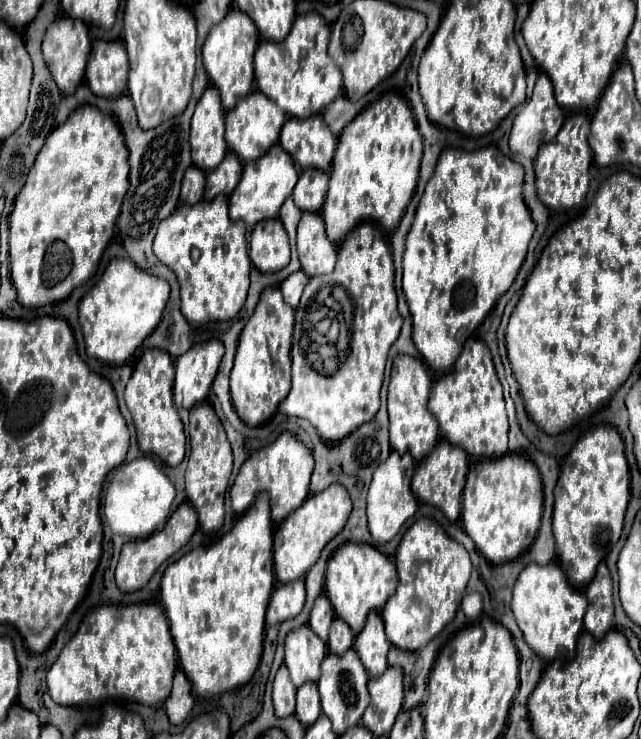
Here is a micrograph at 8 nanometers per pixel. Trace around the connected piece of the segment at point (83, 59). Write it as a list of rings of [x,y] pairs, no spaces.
[[[61,17],[47,29],[47,35],[43,41],[43,57],[49,65],[53,79],[57,81],[57,87],[61,89],[61,93],[65,93],[65,95],[75,93],[75,89],[83,81],[89,51],[91,51],[91,39],[89,39],[89,29],[83,21],[73,21],[69,17]]]

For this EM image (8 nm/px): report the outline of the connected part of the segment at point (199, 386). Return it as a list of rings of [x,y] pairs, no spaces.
[[[211,339],[193,345],[185,355],[177,359],[173,385],[173,401],[177,407],[191,409],[195,403],[207,399],[223,351],[223,343]]]

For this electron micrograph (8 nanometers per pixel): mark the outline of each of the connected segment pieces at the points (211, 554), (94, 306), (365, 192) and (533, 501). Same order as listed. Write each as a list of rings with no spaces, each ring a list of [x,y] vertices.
[[[265,495],[239,517],[233,529],[211,547],[197,547],[171,563],[161,581],[161,603],[169,619],[169,629],[177,647],[179,663],[193,685],[193,693],[205,699],[219,697],[225,691],[247,685],[261,659],[265,637],[265,611],[275,587],[273,569],[273,525],[269,499]]]
[[[111,259],[101,279],[79,303],[79,323],[85,335],[87,355],[113,365],[131,359],[161,321],[167,299],[169,283],[165,279],[137,269],[129,259]]]
[[[385,93],[361,111],[341,133],[329,173],[329,189],[323,205],[323,221],[329,241],[339,243],[359,223],[371,221],[393,231],[411,201],[423,155],[423,137],[405,99]]]
[[[521,455],[485,459],[471,467],[463,489],[463,527],[479,553],[493,565],[515,561],[537,535],[543,513],[543,485],[533,461]]]

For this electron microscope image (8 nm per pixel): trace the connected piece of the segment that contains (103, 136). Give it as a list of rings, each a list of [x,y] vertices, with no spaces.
[[[93,105],[77,107],[69,119],[47,137],[9,217],[11,279],[17,289],[17,301],[23,307],[33,309],[63,301],[75,287],[91,277],[105,247],[114,236],[121,203],[129,187],[127,175],[129,163],[125,137],[113,117],[101,113]]]

